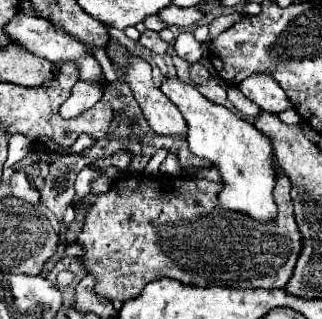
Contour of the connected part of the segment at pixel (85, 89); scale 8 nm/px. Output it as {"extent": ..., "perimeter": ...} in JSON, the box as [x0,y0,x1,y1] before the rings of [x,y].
{"extent":[59,82,105,120],"perimeter":[[[77,82],[71,96],[67,98],[67,102],[59,110],[61,118],[69,120],[75,114],[89,110],[93,104],[97,104],[101,100],[103,94],[105,94],[103,86],[91,86],[91,82]]]}

